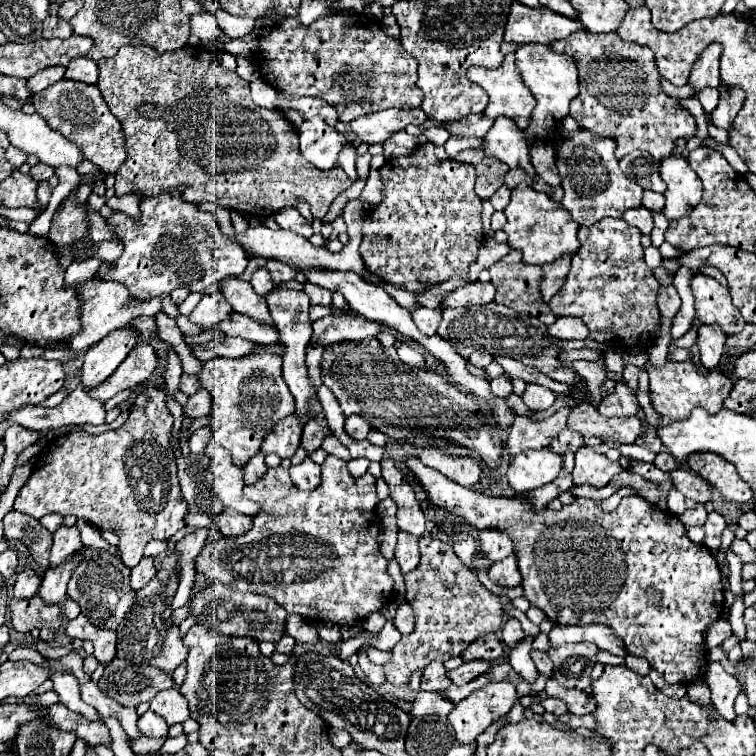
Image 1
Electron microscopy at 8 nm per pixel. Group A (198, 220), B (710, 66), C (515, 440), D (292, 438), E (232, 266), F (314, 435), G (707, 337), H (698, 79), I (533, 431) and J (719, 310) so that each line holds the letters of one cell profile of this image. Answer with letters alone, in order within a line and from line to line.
A E
B H
C I
D
F
G
J

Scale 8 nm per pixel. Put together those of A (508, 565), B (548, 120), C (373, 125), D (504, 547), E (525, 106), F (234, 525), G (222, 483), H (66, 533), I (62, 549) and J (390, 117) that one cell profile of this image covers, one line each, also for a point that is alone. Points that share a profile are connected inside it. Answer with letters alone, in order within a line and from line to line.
A
B
C J
D
E
F
G
H I

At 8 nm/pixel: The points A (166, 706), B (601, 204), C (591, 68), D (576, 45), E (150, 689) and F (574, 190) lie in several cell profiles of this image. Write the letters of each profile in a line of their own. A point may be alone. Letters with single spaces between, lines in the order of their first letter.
A
B F
C D
E

